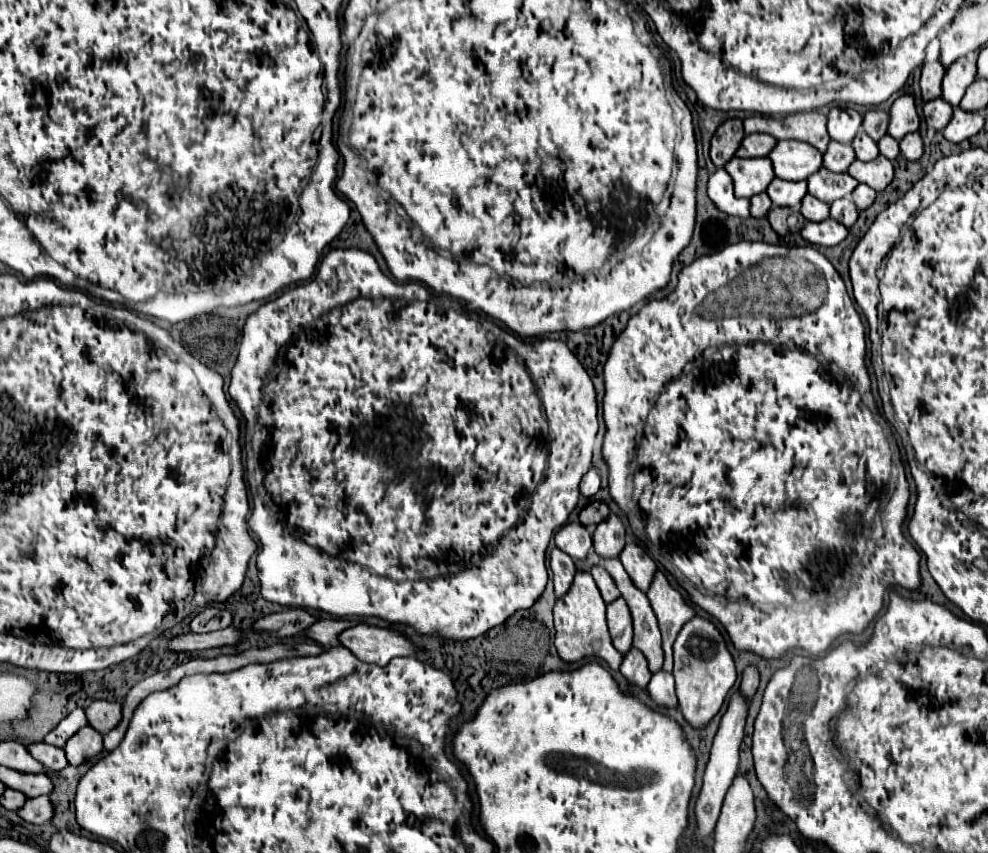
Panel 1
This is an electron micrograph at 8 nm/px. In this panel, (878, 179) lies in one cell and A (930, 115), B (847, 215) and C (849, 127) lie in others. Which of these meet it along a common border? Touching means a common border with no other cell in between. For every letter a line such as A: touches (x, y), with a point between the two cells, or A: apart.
A: apart
B: apart
C: apart

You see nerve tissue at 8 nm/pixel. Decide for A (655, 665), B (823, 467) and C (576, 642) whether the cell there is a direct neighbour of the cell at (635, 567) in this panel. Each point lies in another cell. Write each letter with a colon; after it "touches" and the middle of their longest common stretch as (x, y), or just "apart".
A: touches (630, 578)
B: touches (648, 554)
C: apart

